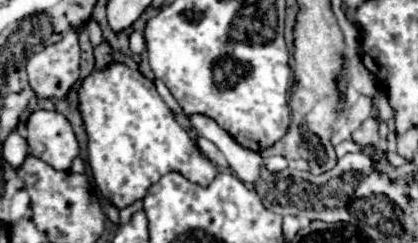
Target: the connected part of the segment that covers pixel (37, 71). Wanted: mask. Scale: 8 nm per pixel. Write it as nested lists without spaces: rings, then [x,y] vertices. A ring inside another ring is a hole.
[[[76,31],[32,55],[26,63],[26,71],[34,93],[40,99],[64,99],[70,87],[78,81],[78,61],[80,45]]]

